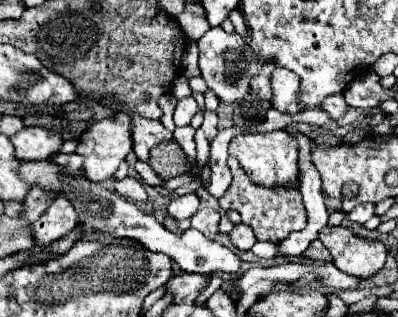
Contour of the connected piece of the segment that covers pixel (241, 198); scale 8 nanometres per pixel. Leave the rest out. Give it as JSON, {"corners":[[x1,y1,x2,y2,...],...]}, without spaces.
{"corners":[[235,156,227,158,227,164,231,168,233,174,233,182,229,186,229,190,219,198,219,206,223,210,237,210,243,218,245,224,249,224,255,232,257,240,267,240,267,242,281,242,285,240,291,232,303,230,305,222,307,222,307,212,301,200,301,192,299,186,259,186,255,182,251,182,251,178,245,174,245,170,239,166]]}

